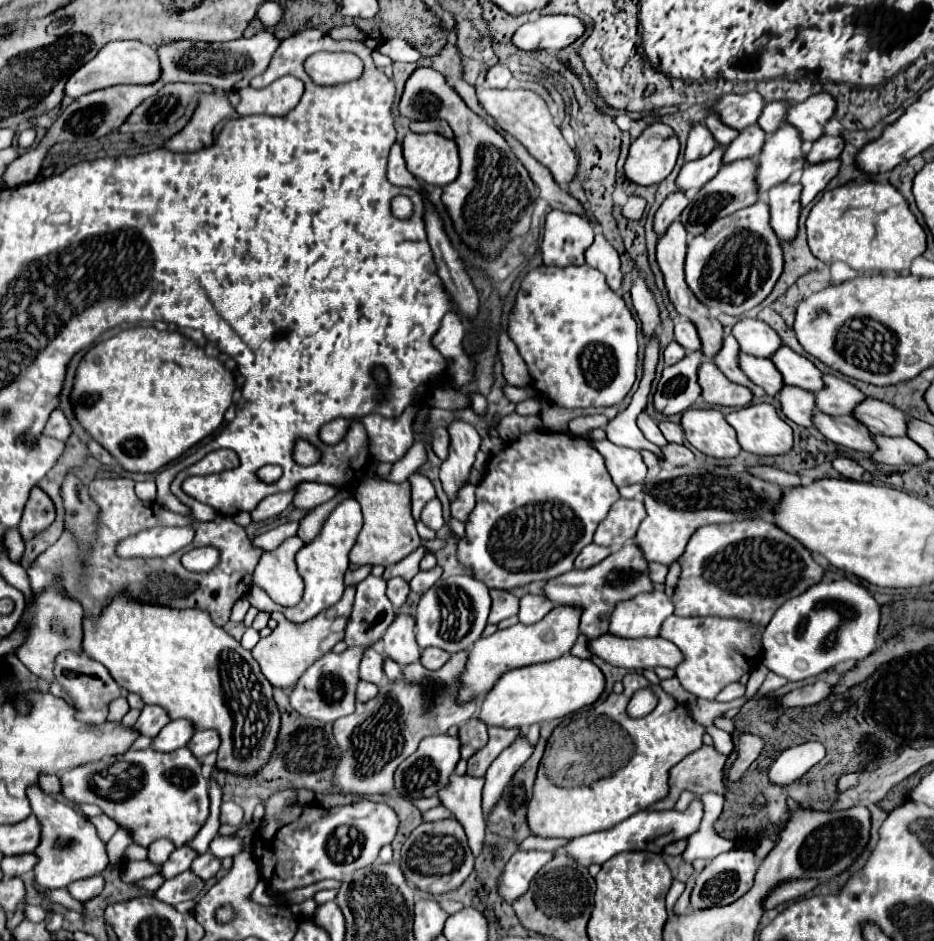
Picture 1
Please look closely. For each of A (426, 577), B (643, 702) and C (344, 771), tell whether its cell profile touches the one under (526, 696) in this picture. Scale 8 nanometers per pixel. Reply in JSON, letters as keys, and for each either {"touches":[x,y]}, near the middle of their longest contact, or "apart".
{"A":"apart","B":"apart","C":{"touches":[479,706]}}

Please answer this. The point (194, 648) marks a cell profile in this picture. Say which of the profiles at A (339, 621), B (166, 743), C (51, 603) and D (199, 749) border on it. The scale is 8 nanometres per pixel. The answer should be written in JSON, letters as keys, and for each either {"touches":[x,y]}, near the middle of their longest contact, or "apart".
{"A":{"touches":[261,670]},"B":{"touches":[187,719]},"C":{"touches":[83,632]},"D":{"touches":[215,731]}}

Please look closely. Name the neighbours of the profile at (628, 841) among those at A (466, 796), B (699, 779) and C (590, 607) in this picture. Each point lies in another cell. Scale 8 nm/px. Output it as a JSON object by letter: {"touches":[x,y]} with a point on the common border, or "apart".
{"A":"apart","B":{"touches":[659,810]},"C":"apart"}

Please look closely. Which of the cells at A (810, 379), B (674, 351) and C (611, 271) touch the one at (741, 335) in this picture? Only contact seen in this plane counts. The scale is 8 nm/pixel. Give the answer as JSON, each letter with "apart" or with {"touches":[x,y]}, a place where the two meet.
{"A":{"touches":[776,350]},"B":"apart","C":"apart"}

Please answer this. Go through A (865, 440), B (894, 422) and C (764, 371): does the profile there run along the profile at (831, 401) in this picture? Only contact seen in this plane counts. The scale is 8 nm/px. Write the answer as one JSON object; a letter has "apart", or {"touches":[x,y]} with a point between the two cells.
{"A":{"touches":[833,414]},"B":{"touches":[857,404]},"C":"apart"}

